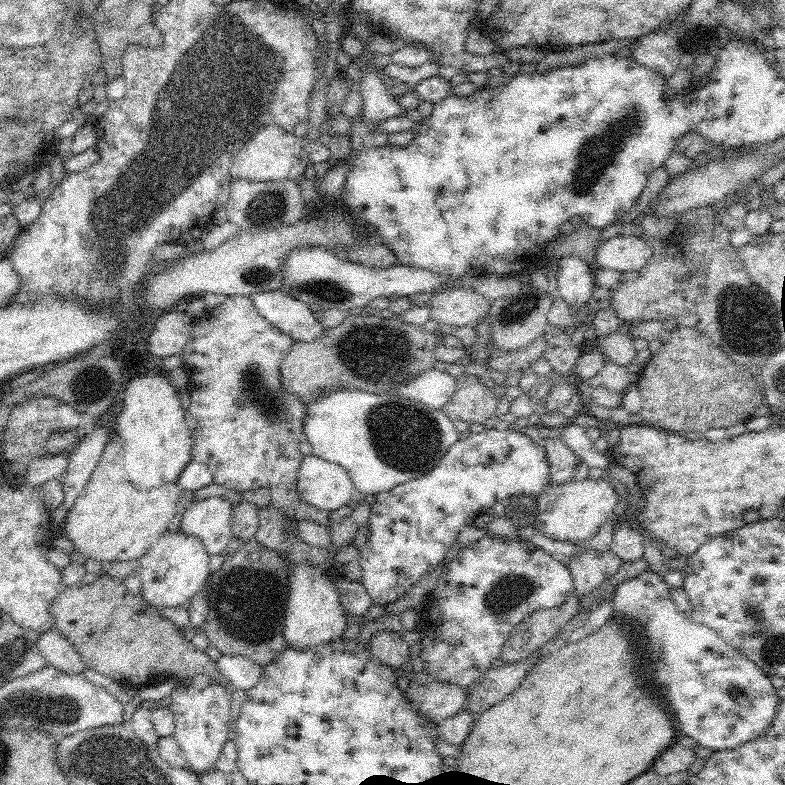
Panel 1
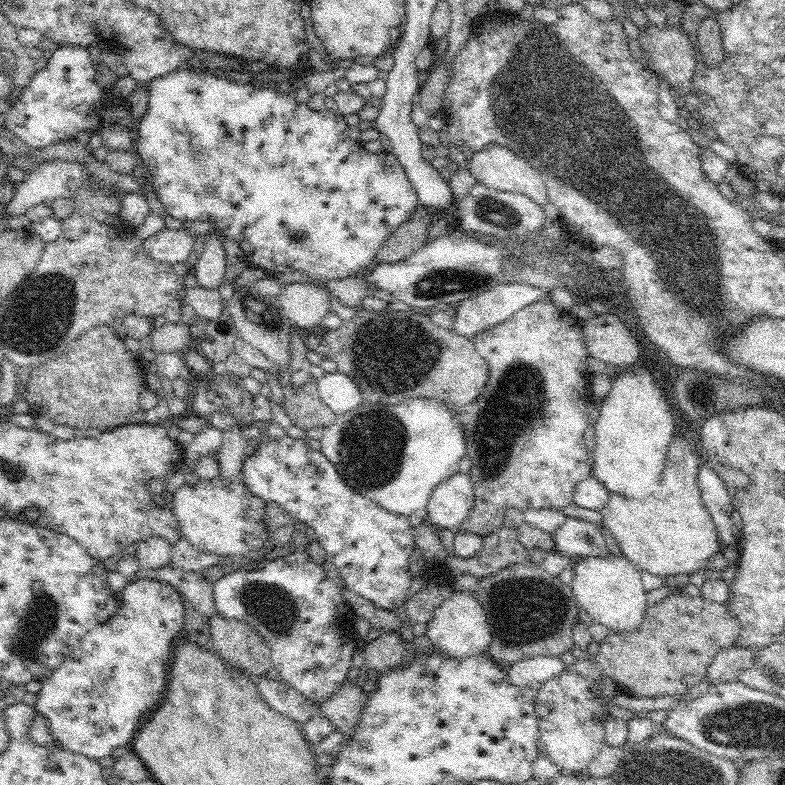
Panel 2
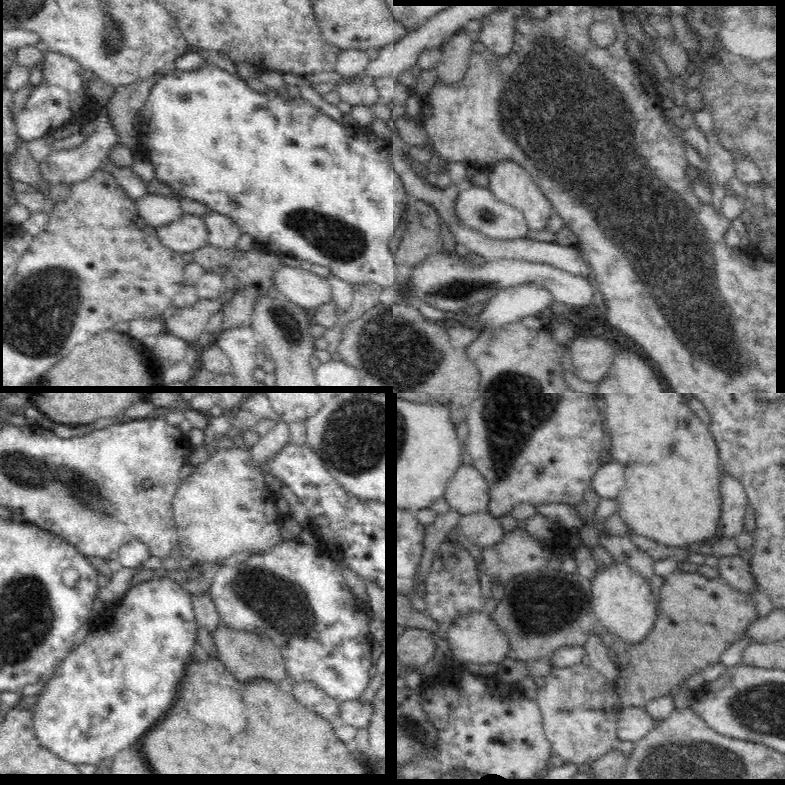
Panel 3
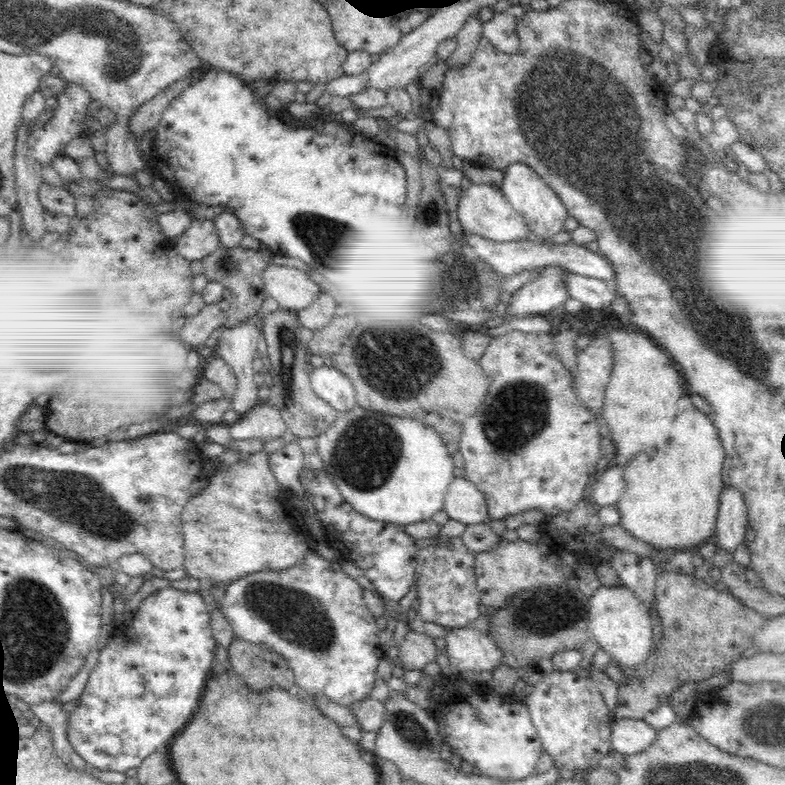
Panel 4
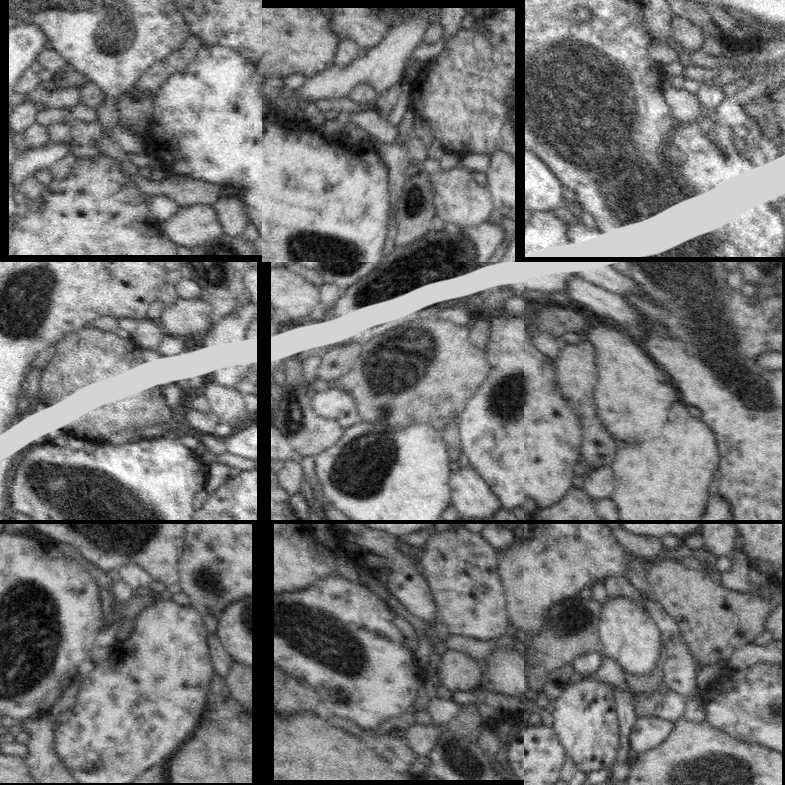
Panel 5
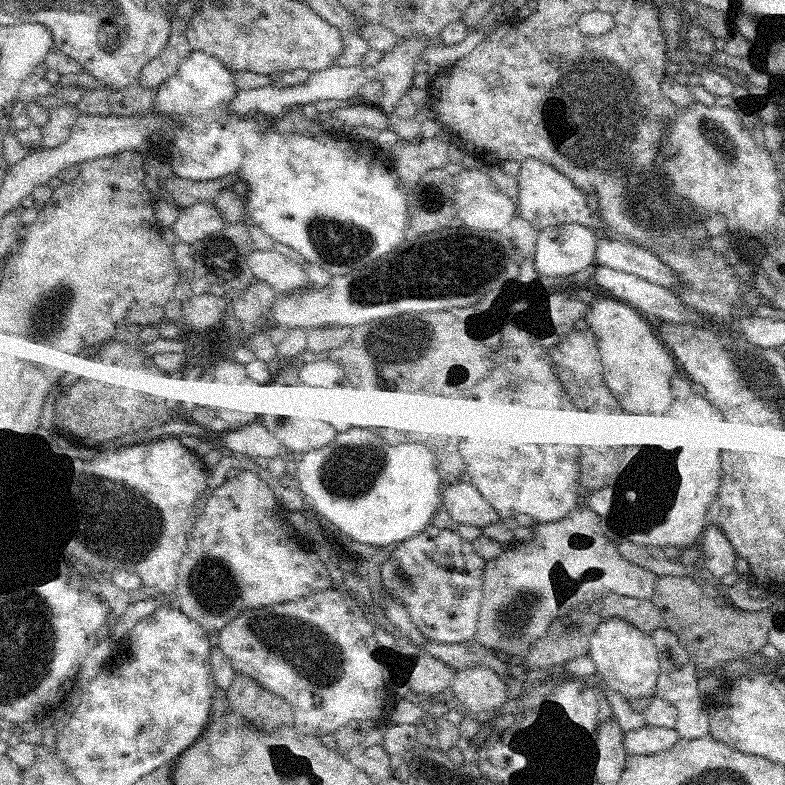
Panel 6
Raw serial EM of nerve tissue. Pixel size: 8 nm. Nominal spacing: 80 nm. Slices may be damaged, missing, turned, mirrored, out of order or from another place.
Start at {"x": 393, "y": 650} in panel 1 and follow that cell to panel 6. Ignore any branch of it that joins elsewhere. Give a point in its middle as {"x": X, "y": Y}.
{"x": 428, "y": 676}

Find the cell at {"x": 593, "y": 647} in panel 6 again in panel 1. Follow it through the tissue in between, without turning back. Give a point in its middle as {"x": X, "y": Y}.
{"x": 173, "y": 570}

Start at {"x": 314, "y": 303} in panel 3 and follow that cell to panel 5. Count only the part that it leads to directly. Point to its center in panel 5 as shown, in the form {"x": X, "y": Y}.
{"x": 281, "y": 288}

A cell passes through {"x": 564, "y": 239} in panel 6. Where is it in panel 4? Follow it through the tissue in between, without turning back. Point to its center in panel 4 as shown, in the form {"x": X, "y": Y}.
{"x": 546, "y": 292}

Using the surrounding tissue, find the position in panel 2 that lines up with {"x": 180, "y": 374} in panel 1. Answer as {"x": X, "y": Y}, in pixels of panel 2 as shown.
{"x": 603, "y": 381}

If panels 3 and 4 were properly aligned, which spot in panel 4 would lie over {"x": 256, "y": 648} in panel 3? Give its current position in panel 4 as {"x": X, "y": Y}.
{"x": 267, "y": 650}

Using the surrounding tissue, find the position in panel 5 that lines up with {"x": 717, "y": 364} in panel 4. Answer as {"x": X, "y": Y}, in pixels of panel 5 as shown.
{"x": 713, "y": 386}

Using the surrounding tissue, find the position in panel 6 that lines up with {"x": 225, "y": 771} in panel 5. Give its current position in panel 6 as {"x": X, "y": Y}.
{"x": 223, "y": 773}

